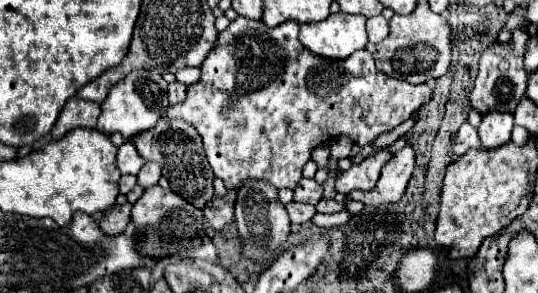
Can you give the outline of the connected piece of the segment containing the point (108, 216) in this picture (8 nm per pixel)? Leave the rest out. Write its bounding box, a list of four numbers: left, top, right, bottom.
[101,204,131,236]

